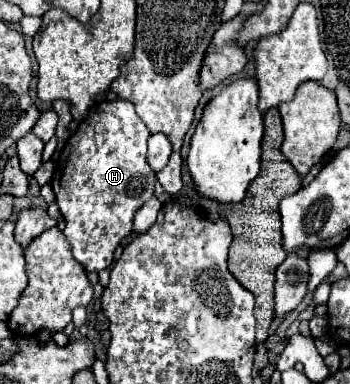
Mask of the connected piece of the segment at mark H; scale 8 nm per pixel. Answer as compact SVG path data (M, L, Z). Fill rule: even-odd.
M121 98L95 102L85 120L77 126L77 130L65 142L59 158L55 160L55 174L51 180L51 188L55 192L55 202L65 220L65 236L73 246L73 256L79 260L85 270L99 272L111 266L115 248L121 240L131 234L135 212L153 196L153 188L157 182L157 174L147 164L147 138L149 128L137 116L131 102Z

